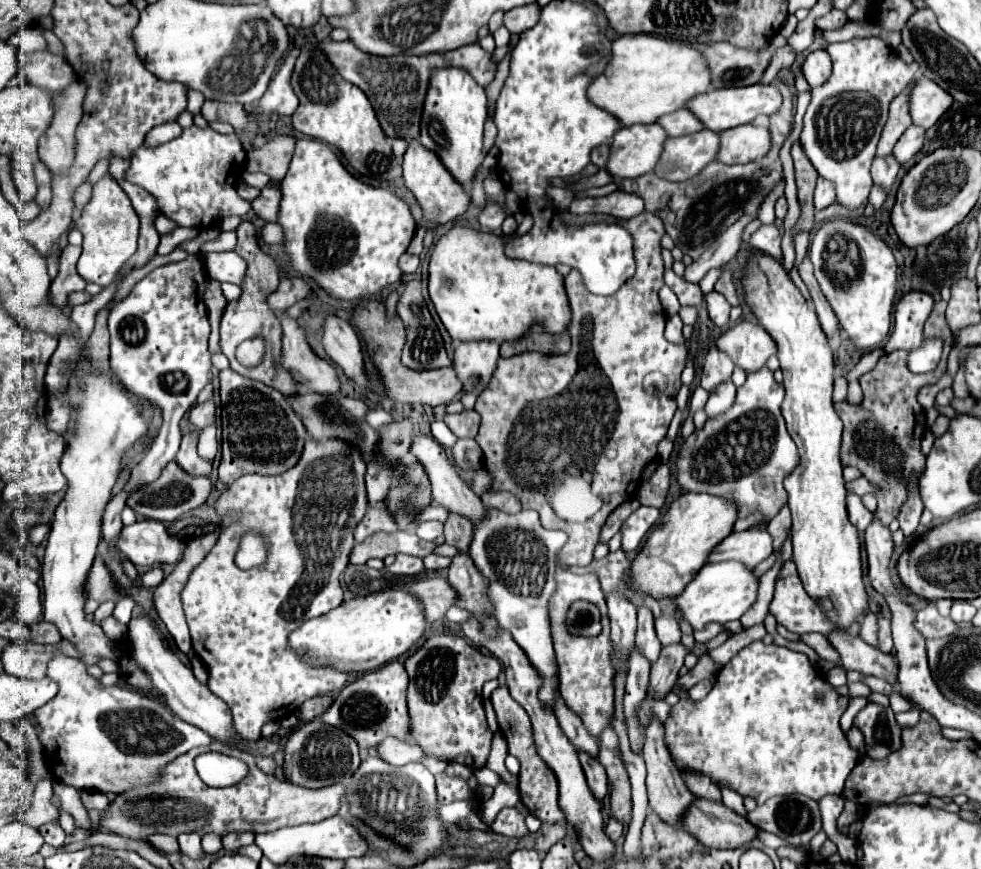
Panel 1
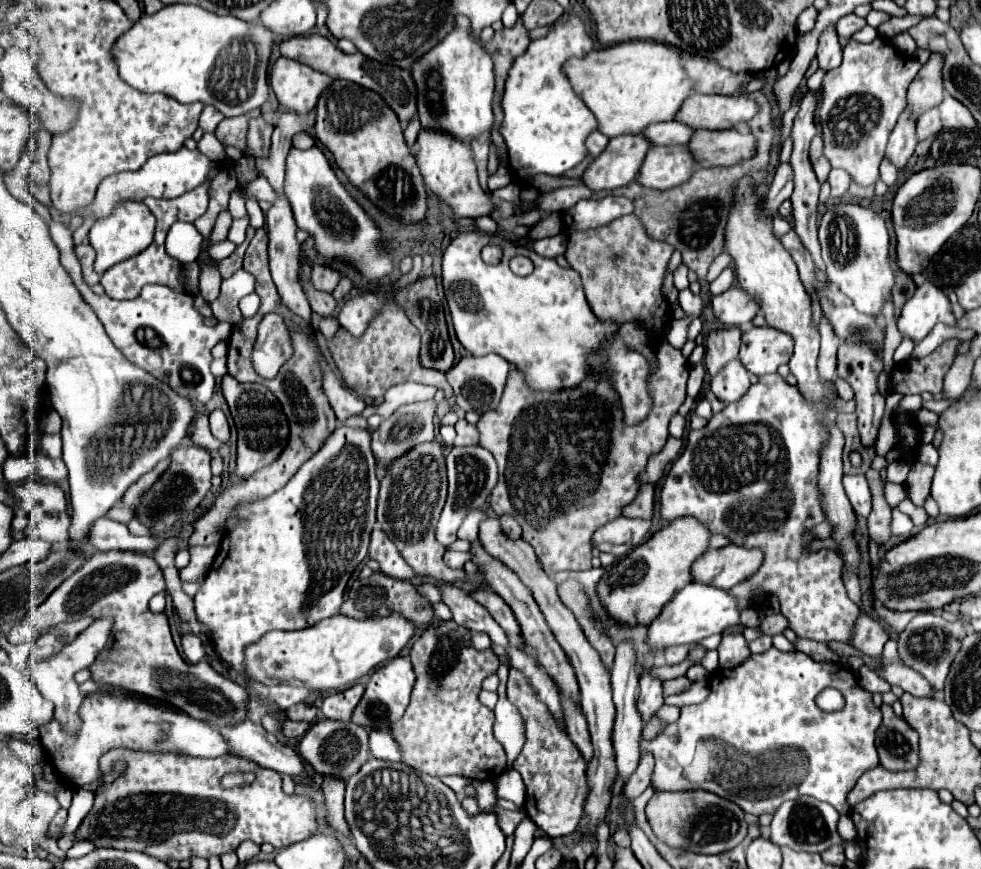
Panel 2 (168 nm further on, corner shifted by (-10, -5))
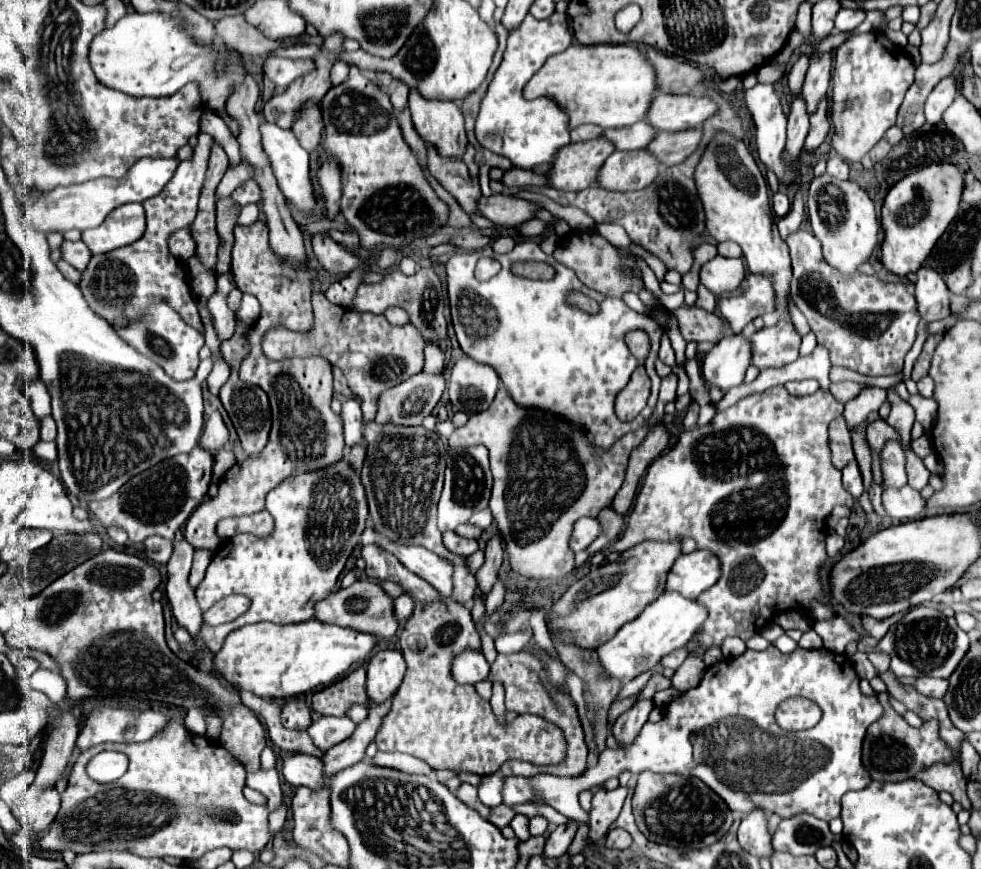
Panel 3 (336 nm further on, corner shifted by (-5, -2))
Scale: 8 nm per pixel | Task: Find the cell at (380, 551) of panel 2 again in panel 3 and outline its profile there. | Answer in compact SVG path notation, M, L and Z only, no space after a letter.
M365 545L361 557L365 559L365 573L369 579L399 583L415 603L415 609L413 609L411 617L407 619L401 639L399 639L403 657L407 661L407 673L405 673L401 687L395 693L393 707L387 713L387 717L383 719L383 725L375 737L377 749L409 753L413 757L423 759L433 769L463 769L463 771L471 771L471 773L477 773L483 777L497 773L501 763L505 763L509 759L529 761L535 765L561 763L567 755L567 747L565 747L563 731L557 725L551 725L547 719L543 719L539 715L519 715L513 719L513 723L509 727L501 727L491 711L489 701L481 699L473 685L457 685L453 681L451 669L449 669L453 657L457 653L461 653L465 647L475 647L475 649L481 647L479 633L471 619L471 611L465 605L437 593L437 589L431 583L423 581L421 577L417 577L415 573L405 569L399 563L399 559L395 559L391 553L385 553L377 545Z

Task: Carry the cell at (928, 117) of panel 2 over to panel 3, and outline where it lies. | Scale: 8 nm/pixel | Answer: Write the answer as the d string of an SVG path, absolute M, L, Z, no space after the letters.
M949 75L945 77L943 81L939 81L935 85L935 89L931 91L931 95L927 97L927 103L925 103L925 117L927 117L927 123L935 125L941 121L945 109L951 105L951 101L955 99L959 91L959 79L957 75Z

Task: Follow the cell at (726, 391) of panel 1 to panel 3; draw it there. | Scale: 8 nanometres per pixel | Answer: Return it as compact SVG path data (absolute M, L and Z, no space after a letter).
M731 335L719 341L703 359L703 379L707 385L721 387L723 391L729 391L735 385L743 383L745 371L751 365L751 341L743 335Z

